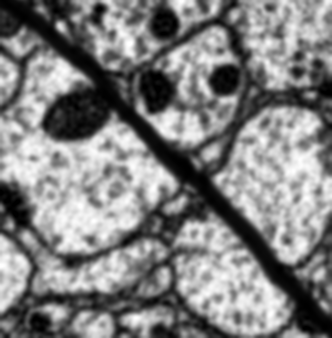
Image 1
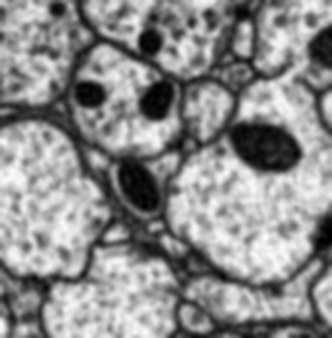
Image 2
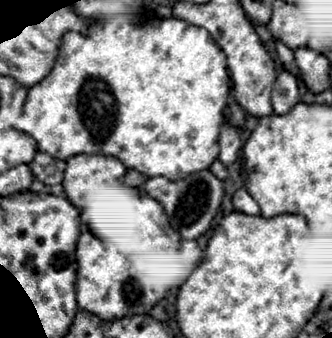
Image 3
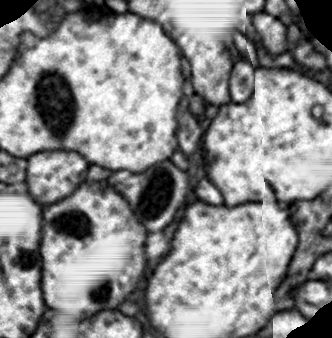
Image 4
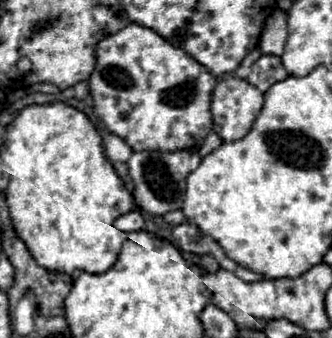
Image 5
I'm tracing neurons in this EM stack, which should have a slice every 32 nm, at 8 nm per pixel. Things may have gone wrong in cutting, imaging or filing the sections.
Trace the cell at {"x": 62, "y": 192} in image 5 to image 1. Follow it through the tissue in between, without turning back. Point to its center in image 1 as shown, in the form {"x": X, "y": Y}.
{"x": 272, "y": 201}

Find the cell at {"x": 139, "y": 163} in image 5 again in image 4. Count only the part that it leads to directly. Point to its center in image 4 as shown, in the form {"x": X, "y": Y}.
{"x": 154, "y": 196}

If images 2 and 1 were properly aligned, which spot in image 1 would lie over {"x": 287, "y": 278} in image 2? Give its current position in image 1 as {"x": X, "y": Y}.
{"x": 57, "y": 249}

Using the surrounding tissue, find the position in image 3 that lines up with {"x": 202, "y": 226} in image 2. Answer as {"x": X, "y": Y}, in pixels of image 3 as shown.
{"x": 197, "y": 130}

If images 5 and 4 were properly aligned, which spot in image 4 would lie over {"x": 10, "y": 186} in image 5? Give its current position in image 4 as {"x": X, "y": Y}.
{"x": 251, "y": 331}

